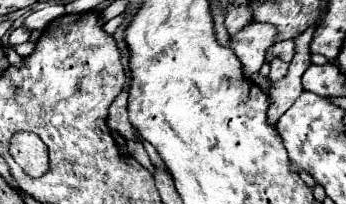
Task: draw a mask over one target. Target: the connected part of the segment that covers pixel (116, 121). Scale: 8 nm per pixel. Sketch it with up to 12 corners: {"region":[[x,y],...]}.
{"region":[[128,90],[114,100],[106,122],[136,140],[128,120]]}

